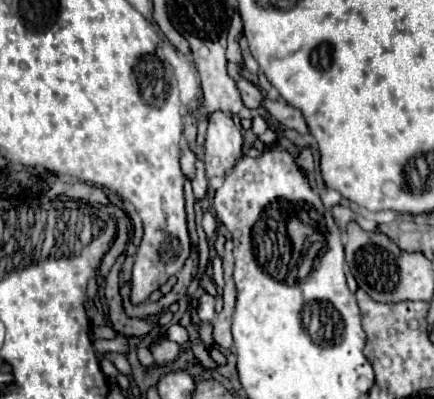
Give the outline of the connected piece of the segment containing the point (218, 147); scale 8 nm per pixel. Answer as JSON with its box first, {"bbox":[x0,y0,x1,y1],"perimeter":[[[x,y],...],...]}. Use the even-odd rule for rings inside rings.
{"bbox":[206,111,242,177],"perimeter":[[[214,111],[208,117],[206,131],[206,175],[224,177],[236,165],[238,157],[242,157],[242,133],[234,125],[230,113]]]}

